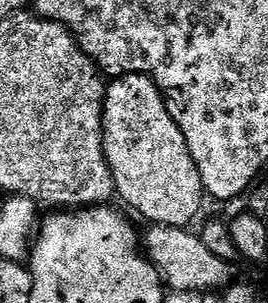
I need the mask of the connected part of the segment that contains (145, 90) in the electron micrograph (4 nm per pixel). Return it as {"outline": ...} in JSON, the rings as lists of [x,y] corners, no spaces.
{"outline":[[[130,73],[127,77],[115,77],[107,84],[102,104],[102,146],[114,180],[117,200],[135,209],[150,225],[167,225],[177,229],[193,226],[204,202],[200,171],[196,171],[188,143],[184,143],[180,127],[176,127],[172,115],[168,115],[166,101],[151,77]]]}

